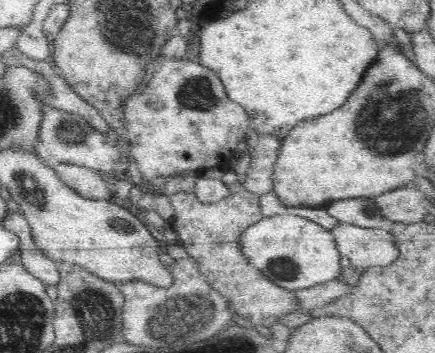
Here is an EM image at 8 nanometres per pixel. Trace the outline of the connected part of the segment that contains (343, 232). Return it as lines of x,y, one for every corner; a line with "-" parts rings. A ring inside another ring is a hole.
340,223
329,230
341,257
348,257
351,267
367,269
390,265
399,256
395,237
386,228
362,228

